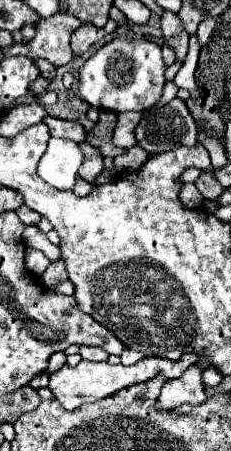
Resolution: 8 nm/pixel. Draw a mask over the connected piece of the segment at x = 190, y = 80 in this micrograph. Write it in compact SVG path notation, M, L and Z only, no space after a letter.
M196 35L190 37L190 49L188 49L188 55L186 55L186 61L182 63L178 75L174 77L174 85L178 89L186 89L190 93L190 97L198 97L198 85L196 85L196 67L198 67L198 53L200 53L200 45L198 45L198 39Z

